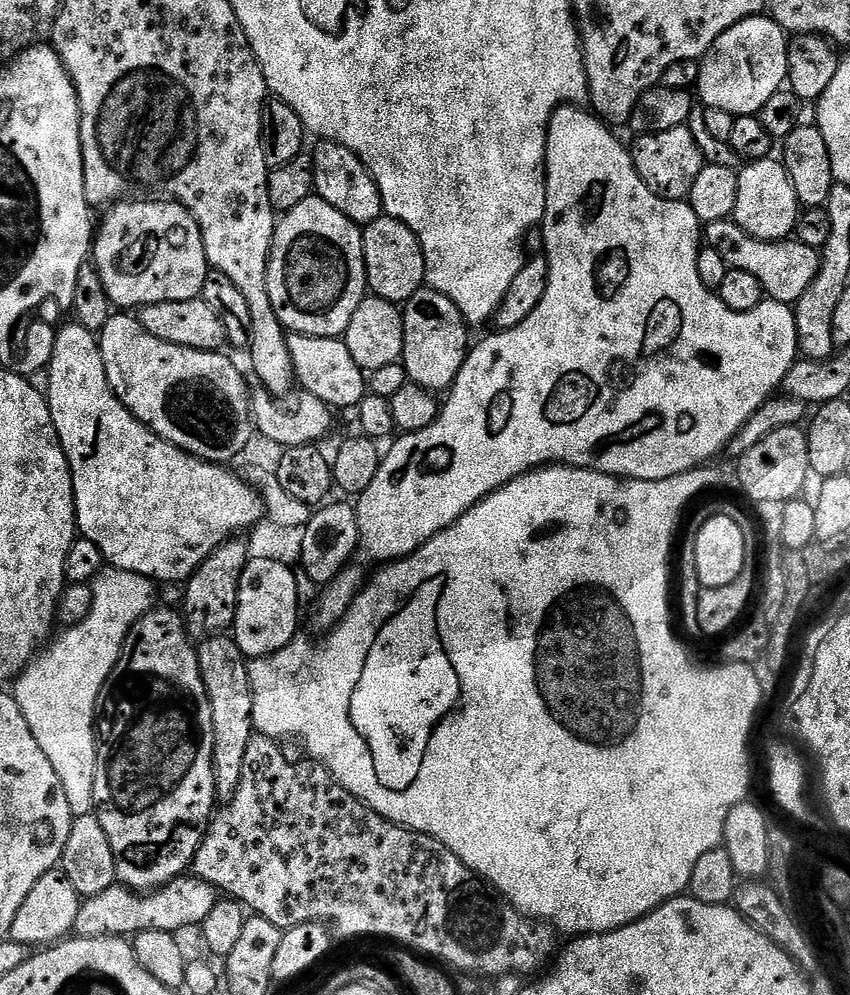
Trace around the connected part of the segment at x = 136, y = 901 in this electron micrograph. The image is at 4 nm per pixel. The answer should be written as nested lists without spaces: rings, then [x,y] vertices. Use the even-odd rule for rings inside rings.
[[[195,878],[172,880],[157,892],[144,892],[123,886],[102,890],[102,894],[89,896],[78,910],[74,932],[79,939],[93,940],[103,936],[131,937],[146,931],[164,931],[180,934],[183,928],[203,925],[216,908],[217,889]]]

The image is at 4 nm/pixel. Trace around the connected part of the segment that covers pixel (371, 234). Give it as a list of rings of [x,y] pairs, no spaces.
[[[379,216],[374,222],[363,225],[364,265],[368,279],[368,292],[378,298],[386,298],[391,304],[405,305],[409,298],[426,284],[426,262],[422,246],[402,222],[392,216]]]

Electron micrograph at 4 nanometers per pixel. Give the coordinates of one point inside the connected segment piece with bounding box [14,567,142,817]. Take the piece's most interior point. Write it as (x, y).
(56, 693)

